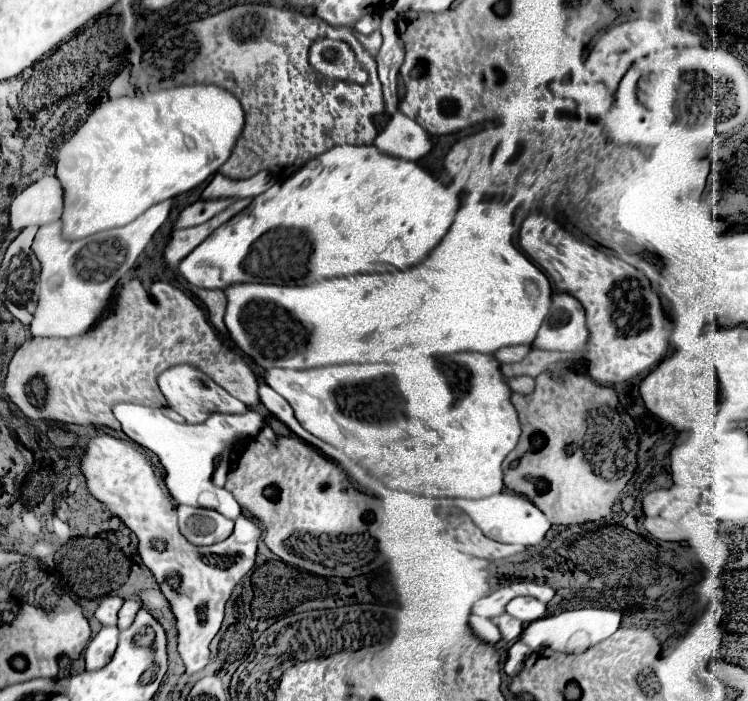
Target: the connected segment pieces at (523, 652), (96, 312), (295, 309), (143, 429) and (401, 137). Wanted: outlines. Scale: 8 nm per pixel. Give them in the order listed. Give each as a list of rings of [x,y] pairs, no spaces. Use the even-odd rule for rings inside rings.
[[[516,641],[510,651],[508,651],[508,659],[504,663],[504,671],[508,677],[516,677],[522,669],[524,669],[524,661],[526,657],[532,653],[532,649],[520,641]]]
[[[172,199],[162,201],[124,227],[110,229],[78,241],[70,241],[62,237],[60,221],[40,227],[32,245],[32,251],[42,263],[40,299],[38,299],[34,319],[30,323],[32,335],[34,337],[74,337],[84,333],[88,327],[92,327],[100,317],[102,309],[106,307],[118,279],[134,265],[134,261],[144,251],[152,235],[168,219],[172,203],[174,203]]]
[[[482,201],[476,205],[464,205],[458,211],[456,221],[452,223],[450,231],[442,239],[442,243],[416,267],[396,273],[374,273],[374,275],[350,275],[350,277],[338,277],[338,279],[324,279],[320,283],[302,285],[302,287],[286,287],[286,285],[266,285],[266,283],[234,283],[232,287],[224,289],[226,295],[226,315],[224,323],[230,331],[232,341],[248,355],[252,357],[260,367],[286,367],[286,369],[312,369],[312,367],[324,367],[324,365],[336,365],[336,363],[390,363],[394,361],[394,351],[406,351],[414,349],[422,355],[452,355],[456,351],[478,351],[478,353],[496,353],[498,347],[506,345],[530,345],[536,337],[536,331],[542,323],[542,319],[548,313],[550,307],[550,283],[546,275],[522,253],[516,251],[514,233],[516,233],[514,213],[508,211],[506,203],[502,201]],[[528,285],[536,285],[538,293],[532,295],[528,291]]]
[[[122,403],[122,413],[118,415],[122,421],[122,431],[138,445],[150,449],[158,455],[160,463],[166,469],[166,487],[174,501],[178,505],[190,505],[190,507],[216,507],[222,515],[236,519],[240,515],[240,505],[234,499],[234,495],[226,489],[220,489],[212,483],[214,473],[214,459],[222,455],[228,443],[254,437],[262,431],[264,419],[256,411],[248,411],[244,415],[224,415],[224,413],[212,413],[206,423],[200,425],[188,425],[188,423],[174,423],[166,415],[162,415],[160,409]]]
[[[402,111],[390,117],[388,125],[374,139],[374,145],[386,155],[408,161],[418,161],[432,147],[430,135],[416,121],[402,115]]]

